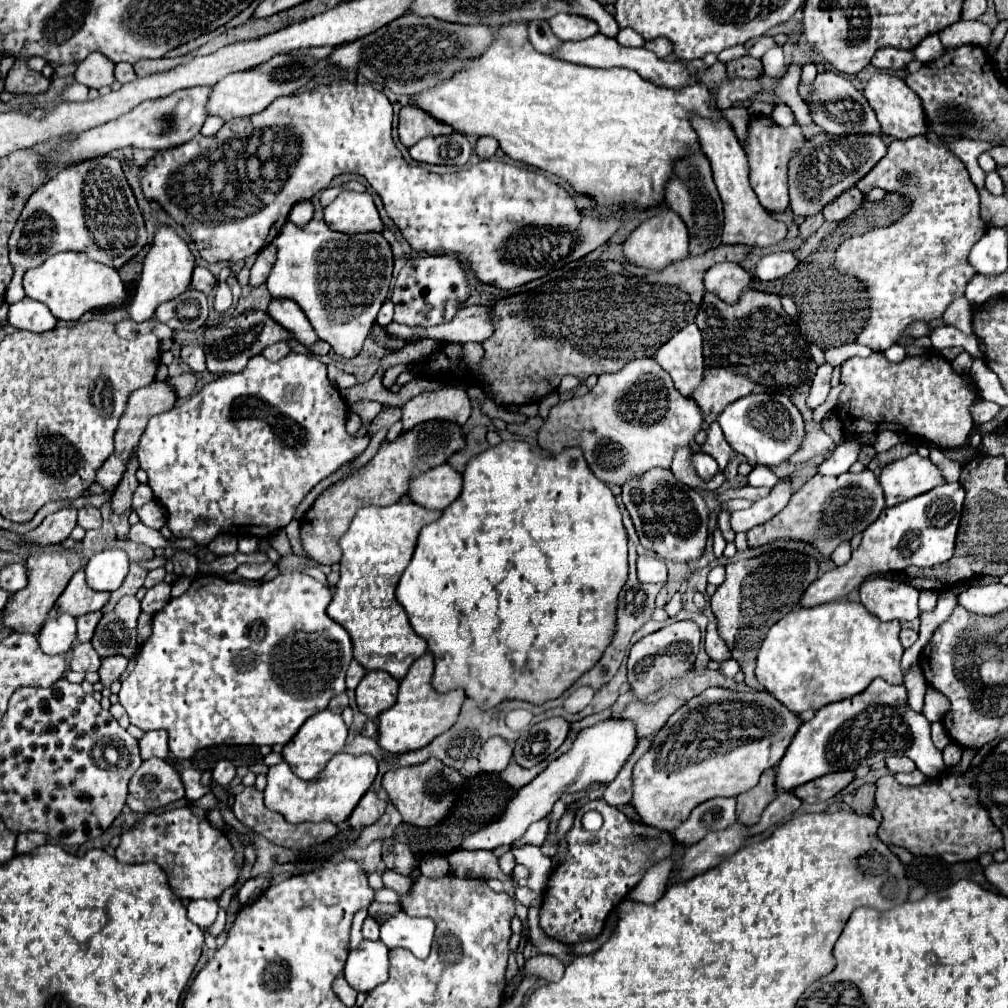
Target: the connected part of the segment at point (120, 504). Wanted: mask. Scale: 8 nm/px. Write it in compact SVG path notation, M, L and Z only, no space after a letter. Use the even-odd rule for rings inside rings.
M136 452L130 456L126 472L112 496L112 510L114 512L124 512L130 508L130 500L134 490L138 488L138 480L136 480L136 470L138 470L138 460L136 460Z

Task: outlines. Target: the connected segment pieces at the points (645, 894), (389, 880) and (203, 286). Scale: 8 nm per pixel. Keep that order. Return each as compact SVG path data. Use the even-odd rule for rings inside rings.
M664 860L660 864L654 864L654 868L650 868L650 872L646 872L646 876L628 894L628 898L634 902L642 902L642 904L654 904L666 892L670 868L672 868L672 860Z
M390 869L383 872L382 878L385 888L392 889L398 893L408 892L412 886L411 878L409 879L409 877L402 876Z
M196 266L196 268L194 268L194 276L192 276L192 284L190 284L190 288L208 294L214 286L216 286L216 278L214 278L214 274L212 274L208 268L200 268L200 266Z

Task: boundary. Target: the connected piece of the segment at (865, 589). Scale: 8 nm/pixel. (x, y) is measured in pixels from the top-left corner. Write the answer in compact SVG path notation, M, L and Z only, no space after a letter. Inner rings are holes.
M868 580L860 586L860 602L880 620L914 620L920 614L918 590L898 580Z

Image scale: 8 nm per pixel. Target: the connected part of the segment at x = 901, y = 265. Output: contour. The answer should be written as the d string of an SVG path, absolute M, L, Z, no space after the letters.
M924 136L894 140L888 146L886 156L866 174L864 180L856 184L856 188L860 188L863 193L872 190L874 186L910 198L910 210L888 228L876 228L842 240L834 250L832 266L840 274L854 276L860 284L864 284L864 292L868 294L870 302L870 316L866 318L866 326L856 334L856 342L880 352L896 344L912 322L940 320L948 304L964 294L966 284L974 276L974 270L968 264L968 252L986 234L986 224L980 218L978 192L976 186L972 186L966 166L946 146L936 146Z

